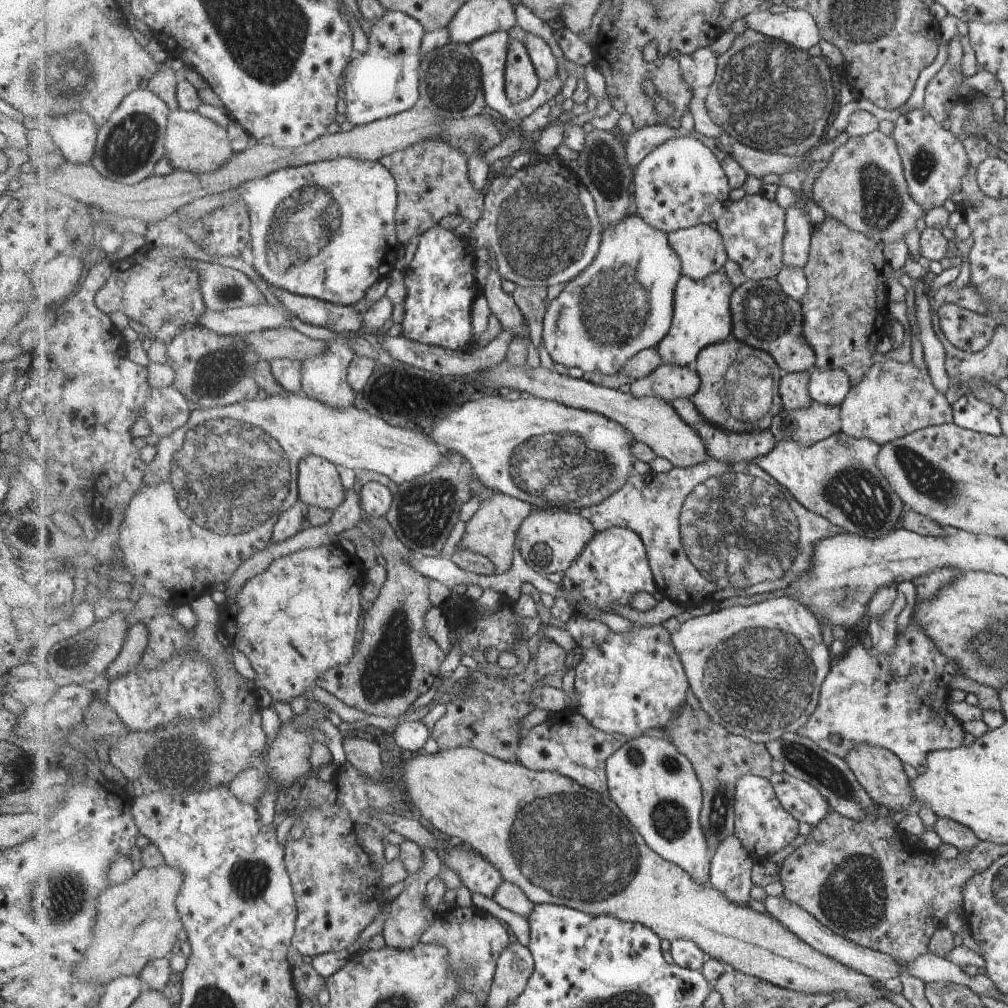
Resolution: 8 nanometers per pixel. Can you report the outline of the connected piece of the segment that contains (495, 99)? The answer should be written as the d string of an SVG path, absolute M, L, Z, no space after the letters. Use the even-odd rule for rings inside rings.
M497 31L470 44L473 56L480 62L482 66L482 80L484 82L484 90L486 101L489 107L499 111L501 115L507 118L510 126L518 126L519 123L531 116L538 108L553 100L555 96L561 92L563 88L563 80L557 75L550 81L542 80L538 86L536 93L522 103L514 103L506 93L506 70L508 62L508 52L510 51L509 36L505 31Z

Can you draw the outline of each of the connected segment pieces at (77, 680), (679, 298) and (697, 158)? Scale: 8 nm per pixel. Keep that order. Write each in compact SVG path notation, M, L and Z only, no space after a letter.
M118 610L106 619L96 620L84 631L65 637L56 646L56 660L63 671L63 683L75 686L89 684L99 690L105 686L109 689L112 683L109 682L109 668L122 651L129 627L126 612Z
M724 269L702 279L681 277L676 288L672 328L658 346L665 365L693 366L706 346L724 341L732 333L730 302L735 289Z
M695 136L673 138L658 146L646 156L637 168L634 178L636 211L649 224L665 232L692 226L711 224L727 212L732 187L722 161Z

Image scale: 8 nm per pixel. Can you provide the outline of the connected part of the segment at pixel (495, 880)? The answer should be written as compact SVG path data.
M468 846L448 847L446 852L449 852L449 857L445 860L445 868L456 871L470 891L494 898L504 878L493 863Z

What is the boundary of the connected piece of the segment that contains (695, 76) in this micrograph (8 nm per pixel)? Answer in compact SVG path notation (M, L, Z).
M697 48L679 59L683 78L693 90L711 88L715 84L720 65L719 58L713 54L711 48Z

